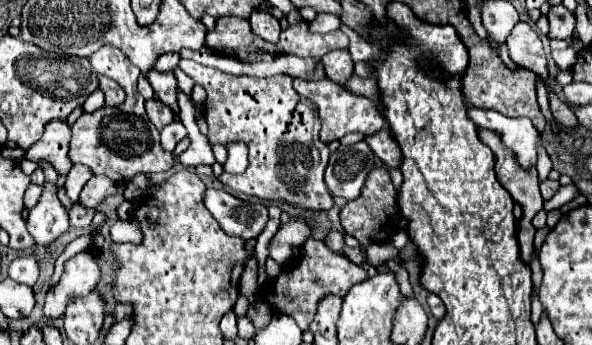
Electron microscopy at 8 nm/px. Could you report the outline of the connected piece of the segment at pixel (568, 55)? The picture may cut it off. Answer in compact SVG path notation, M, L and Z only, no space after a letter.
M568 47L564 51L552 51L552 57L560 69L570 69L572 61L576 61L576 51L574 47Z

